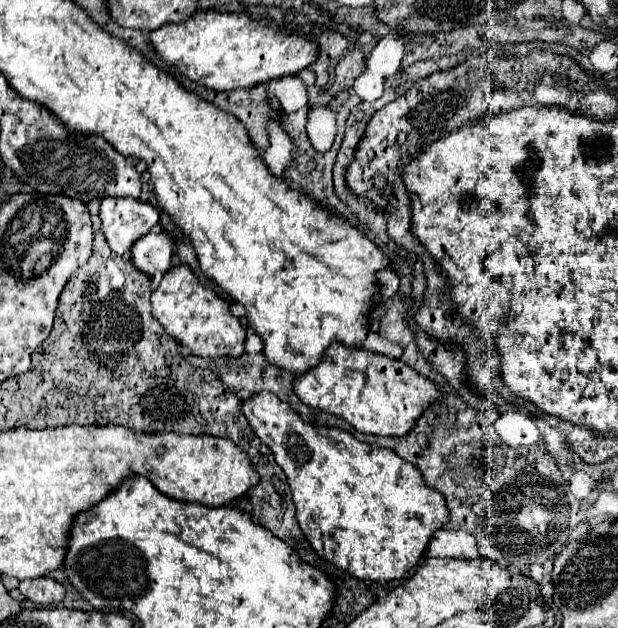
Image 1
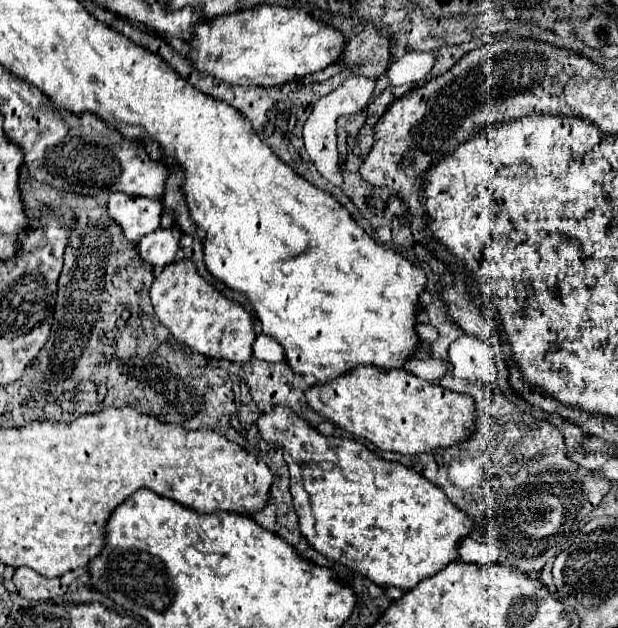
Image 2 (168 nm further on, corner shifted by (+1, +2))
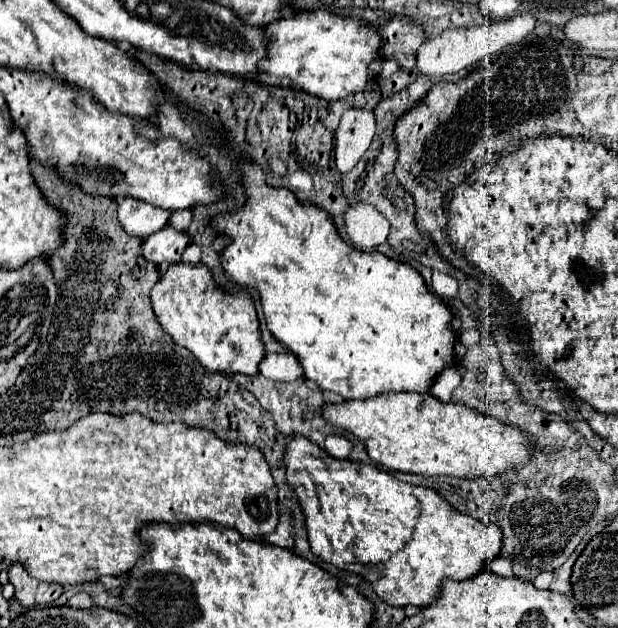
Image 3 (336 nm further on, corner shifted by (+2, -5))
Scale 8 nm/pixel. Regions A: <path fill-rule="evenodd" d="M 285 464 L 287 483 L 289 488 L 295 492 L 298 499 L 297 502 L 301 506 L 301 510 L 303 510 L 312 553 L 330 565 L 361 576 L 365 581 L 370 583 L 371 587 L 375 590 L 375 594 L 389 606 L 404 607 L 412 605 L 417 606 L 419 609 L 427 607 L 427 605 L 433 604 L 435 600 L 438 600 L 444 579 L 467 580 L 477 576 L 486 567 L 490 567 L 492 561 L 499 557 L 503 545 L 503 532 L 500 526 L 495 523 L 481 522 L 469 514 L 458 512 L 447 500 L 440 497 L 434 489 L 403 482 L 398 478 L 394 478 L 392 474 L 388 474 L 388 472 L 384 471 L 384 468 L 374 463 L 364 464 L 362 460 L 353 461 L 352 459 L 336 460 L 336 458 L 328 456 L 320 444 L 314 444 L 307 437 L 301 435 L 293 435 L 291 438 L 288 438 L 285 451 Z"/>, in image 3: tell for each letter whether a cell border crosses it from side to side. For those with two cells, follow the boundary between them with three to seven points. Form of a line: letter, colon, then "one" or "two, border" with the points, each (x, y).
A: one

